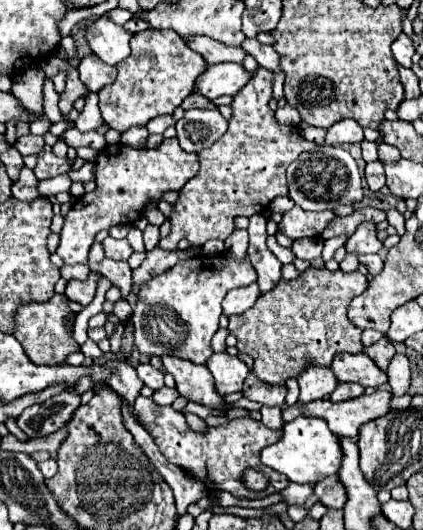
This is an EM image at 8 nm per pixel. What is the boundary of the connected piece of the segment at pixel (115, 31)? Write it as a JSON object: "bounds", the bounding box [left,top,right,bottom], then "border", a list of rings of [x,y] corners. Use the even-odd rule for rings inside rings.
{"bounds":[87,16,133,66],"border":[[[107,16],[97,18],[87,28],[87,42],[93,52],[107,64],[117,66],[131,54],[131,38],[133,34],[127,32],[123,26],[113,24]]]}

